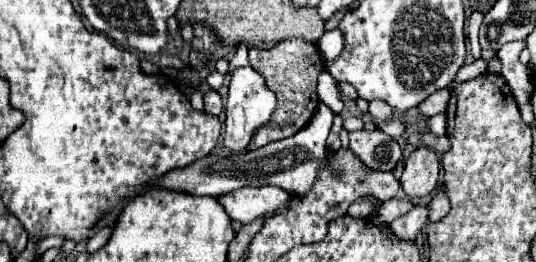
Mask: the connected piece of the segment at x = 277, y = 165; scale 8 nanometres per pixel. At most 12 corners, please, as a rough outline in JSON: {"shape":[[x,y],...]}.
{"shape":[[333,112],[291,138],[207,154],[149,186],[221,196],[273,184],[311,190],[329,164]]}

